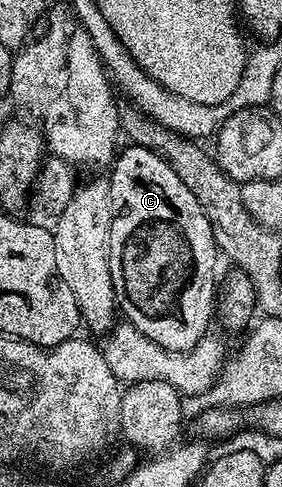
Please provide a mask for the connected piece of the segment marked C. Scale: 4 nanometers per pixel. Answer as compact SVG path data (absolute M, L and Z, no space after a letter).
M128 145L125 148L125 151L123 148L115 156L114 162L110 167L112 175L109 174L107 176L108 192L112 202L108 252L110 253L110 277L112 278L114 293L116 294L116 305L119 314L127 322L134 324L139 331L146 333L146 337L150 337L150 341L154 341L159 347L167 351L186 352L194 349L194 345L198 345L198 341L202 341L209 334L208 322L211 319L213 322L214 312L218 307L218 275L216 279L216 255L218 256L218 248L214 241L212 226L202 209L202 205L198 205L198 197L194 197L194 193L190 193L190 189L186 189L186 185L182 185L182 177L178 177L178 173L174 173L174 169L163 157L154 154L145 147Z

